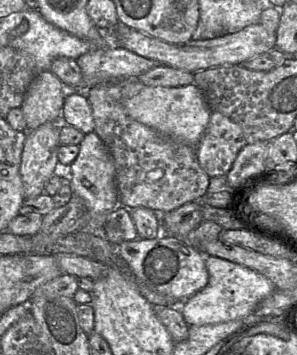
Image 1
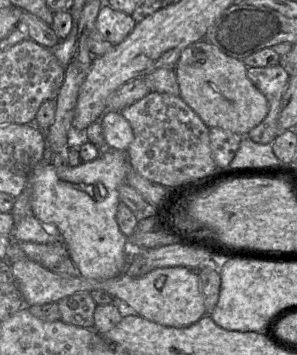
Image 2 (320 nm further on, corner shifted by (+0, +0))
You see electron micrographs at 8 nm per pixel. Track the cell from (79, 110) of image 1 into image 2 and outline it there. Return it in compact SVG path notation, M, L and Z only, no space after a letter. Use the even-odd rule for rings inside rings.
M106 111L100 119L106 148L127 151L134 140L130 123L117 111Z

